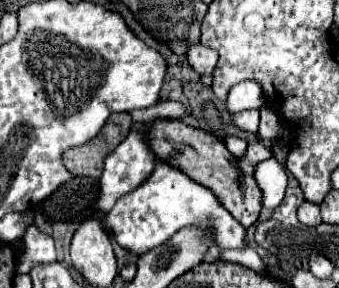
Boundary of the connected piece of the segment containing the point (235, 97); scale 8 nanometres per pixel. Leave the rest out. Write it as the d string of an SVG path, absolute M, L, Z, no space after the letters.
M241 81L235 87L231 87L227 97L227 109L229 113L239 113L245 109L259 109L265 105L263 89L257 81Z

